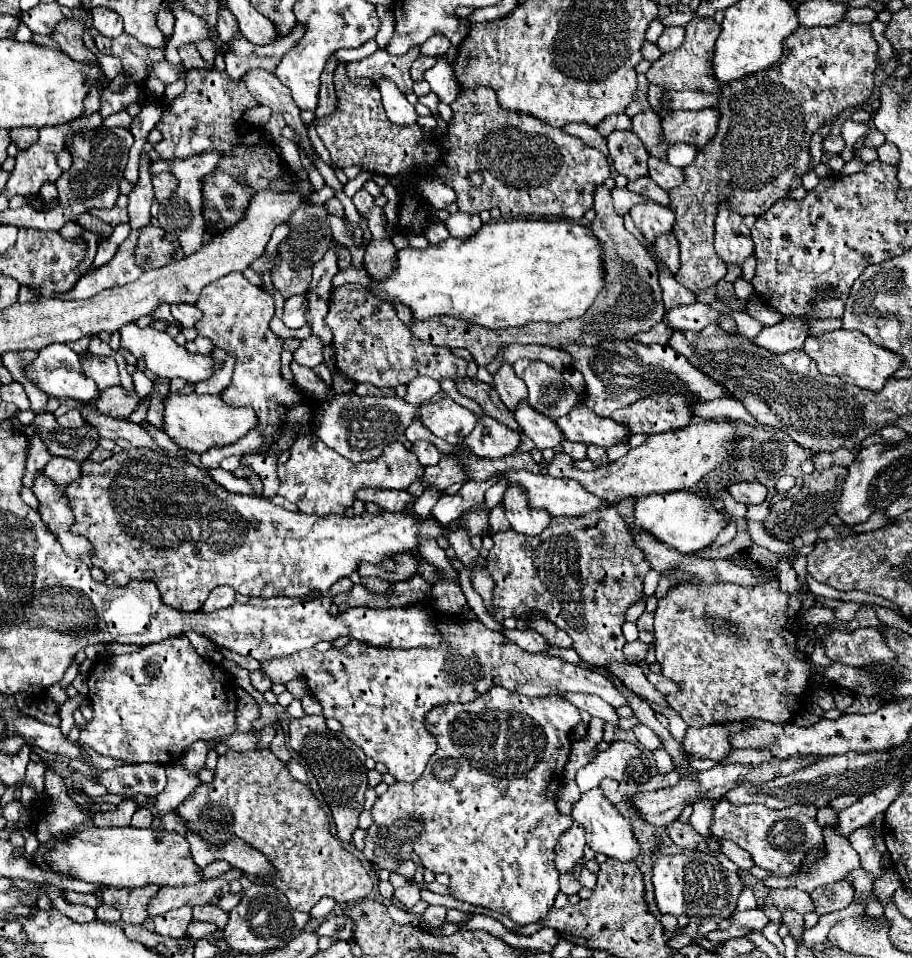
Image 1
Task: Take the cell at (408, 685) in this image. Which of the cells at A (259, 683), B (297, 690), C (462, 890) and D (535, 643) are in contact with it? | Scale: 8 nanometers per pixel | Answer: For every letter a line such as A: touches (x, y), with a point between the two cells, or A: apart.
A: touches (268, 676)
B: touches (302, 680)
C: touches (466, 702)
D: touches (520, 646)

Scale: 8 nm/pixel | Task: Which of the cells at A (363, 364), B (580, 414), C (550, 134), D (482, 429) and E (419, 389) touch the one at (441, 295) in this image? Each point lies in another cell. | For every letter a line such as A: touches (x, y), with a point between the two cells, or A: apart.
A: touches (377, 297)
B: apart
C: touches (542, 217)
D: apart
E: apart

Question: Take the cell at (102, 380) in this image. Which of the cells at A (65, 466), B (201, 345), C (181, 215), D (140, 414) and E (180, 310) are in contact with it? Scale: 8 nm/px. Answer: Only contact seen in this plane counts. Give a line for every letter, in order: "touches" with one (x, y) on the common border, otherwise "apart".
A: apart
B: apart
C: apart
D: apart
E: apart

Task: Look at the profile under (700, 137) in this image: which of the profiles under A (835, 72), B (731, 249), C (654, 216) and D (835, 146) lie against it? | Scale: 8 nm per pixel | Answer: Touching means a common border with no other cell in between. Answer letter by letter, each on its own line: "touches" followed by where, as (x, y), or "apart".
A: touches (716, 131)
B: apart
C: apart
D: apart

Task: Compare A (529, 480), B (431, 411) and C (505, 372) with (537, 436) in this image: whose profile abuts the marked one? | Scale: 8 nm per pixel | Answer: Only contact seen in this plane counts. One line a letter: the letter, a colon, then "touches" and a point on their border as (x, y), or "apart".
A: apart
B: apart
C: touches (519, 404)

